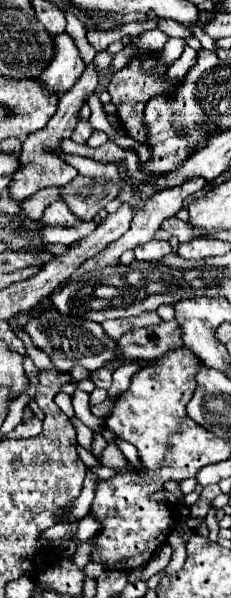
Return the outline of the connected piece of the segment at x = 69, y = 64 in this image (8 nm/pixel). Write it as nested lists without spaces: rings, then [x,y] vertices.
[[[66,32],[54,34],[52,42],[56,42],[56,58],[52,58],[52,62],[48,62],[48,68],[44,70],[40,80],[48,86],[48,90],[62,96],[80,78],[86,64],[80,58],[80,52],[78,52],[72,36],[68,36]]]

